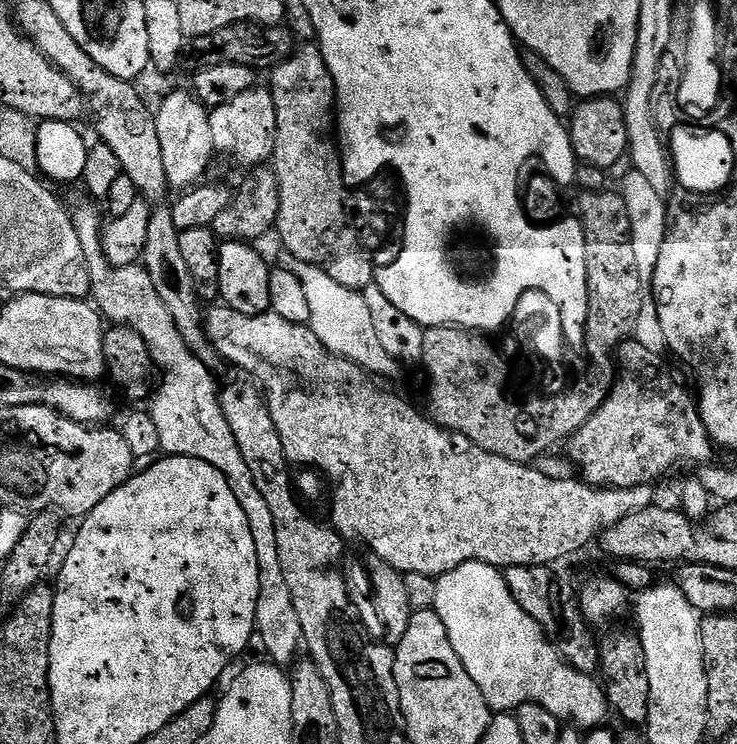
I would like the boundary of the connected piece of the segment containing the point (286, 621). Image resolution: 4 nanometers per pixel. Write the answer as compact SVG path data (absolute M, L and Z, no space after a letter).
M87 203L73 207L71 214L78 230L78 242L82 242L82 254L86 254L86 266L90 270L91 303L105 321L134 329L142 334L142 342L146 342L158 373L150 411L158 426L160 452L164 456L185 456L210 462L210 466L214 466L214 470L221 472L226 482L230 482L230 490L234 490L234 498L238 498L238 506L242 506L246 522L250 522L250 534L254 534L254 550L258 554L260 589L255 635L258 644L260 640L261 646L268 651L267 659L271 663L277 666L291 665L302 652L302 622L298 622L290 590L286 587L286 578L282 578L274 517L270 515L270 506L266 506L266 498L262 498L258 486L254 486L254 474L250 474L250 466L246 466L246 458L242 458L242 450L238 450L230 422L226 422L226 414L220 405L218 384L216 388L216 380L212 377L213 369L203 364L190 350L190 346L186 346L182 334L178 334L178 326L174 326L170 310L166 310L162 298L158 298L158 290L154 290L154 282L150 282L148 271L140 264L131 264L125 268L113 268L109 264L102 250L105 221L100 220L100 212L96 209L99 207L95 203Z

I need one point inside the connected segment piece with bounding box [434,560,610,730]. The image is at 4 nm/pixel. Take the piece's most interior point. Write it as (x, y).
(512, 660)

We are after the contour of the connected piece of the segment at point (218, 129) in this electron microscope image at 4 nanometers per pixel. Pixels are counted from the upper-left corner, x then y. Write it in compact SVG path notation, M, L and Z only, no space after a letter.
M257 86L211 109L210 134L214 138L216 152L225 152L230 159L240 164L260 166L271 161L276 145L276 115L271 91L267 87Z

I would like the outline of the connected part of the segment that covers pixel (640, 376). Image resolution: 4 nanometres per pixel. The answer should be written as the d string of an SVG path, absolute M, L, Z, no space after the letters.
M629 338L616 346L618 371L616 384L606 402L567 441L568 456L580 467L579 475L584 483L597 488L633 488L639 484L657 483L659 476L664 476L679 460L700 460L708 462L713 459L714 445L706 426L700 417L698 400L688 393L688 388L676 377L676 372L663 359L661 353L646 350L640 342Z

